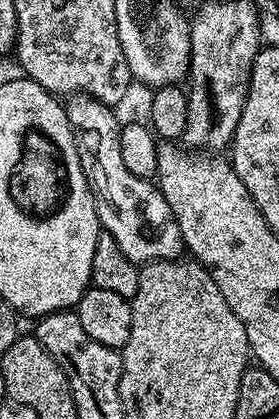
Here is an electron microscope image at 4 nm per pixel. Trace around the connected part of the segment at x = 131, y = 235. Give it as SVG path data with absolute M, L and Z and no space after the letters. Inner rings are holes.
M71 95L65 100L68 125L74 130L74 144L80 157L80 165L86 170L86 178L90 181L90 189L94 192L94 204L98 210L98 221L101 230L116 237L116 245L124 249L124 257L133 263L145 265L155 263L158 259L177 259L183 254L184 244L178 222L174 219L172 209L161 191L149 179L136 177L136 173L128 173L124 169L124 160L120 153L120 119L113 115L111 108L99 102L91 95Z

